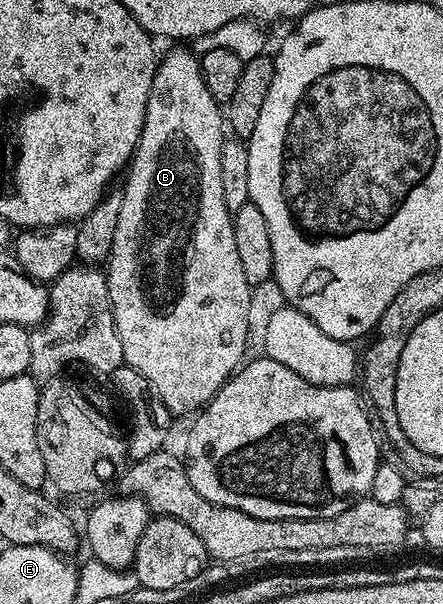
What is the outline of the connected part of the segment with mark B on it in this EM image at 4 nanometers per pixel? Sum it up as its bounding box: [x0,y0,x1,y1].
[105,47,253,413]

